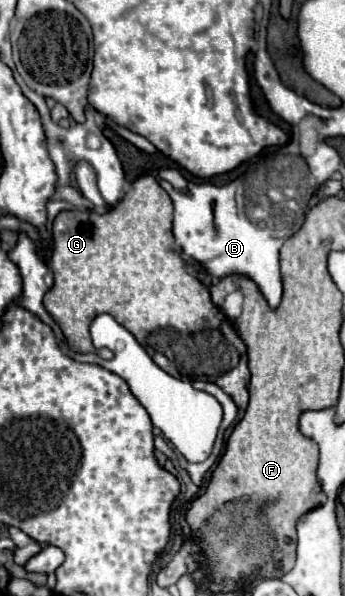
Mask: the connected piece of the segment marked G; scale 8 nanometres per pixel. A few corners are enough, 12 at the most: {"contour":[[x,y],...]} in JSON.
{"contour":[[151,175],[105,215],[59,213],[45,309],[69,347],[113,315],[223,327],[241,361],[211,381],[249,401],[245,345],[187,271]]}

